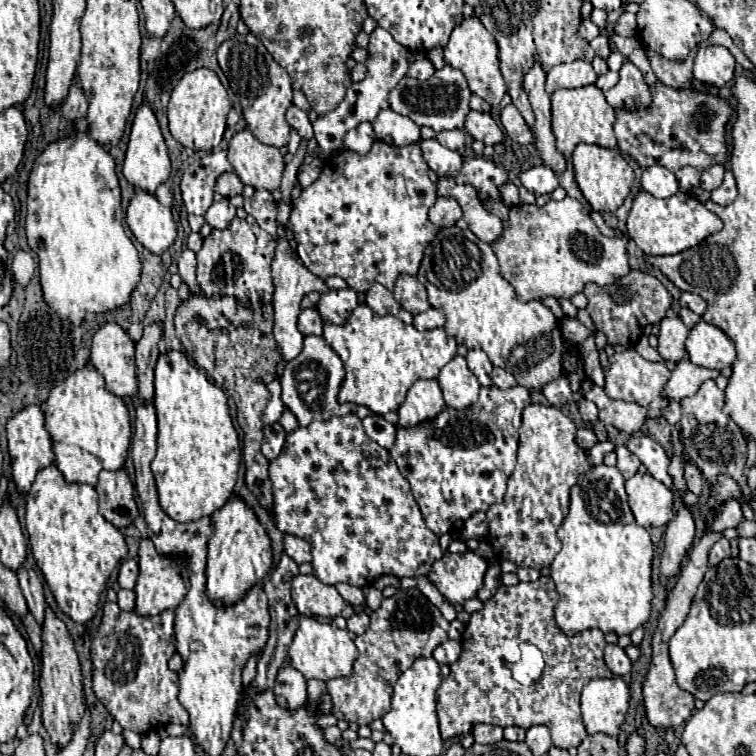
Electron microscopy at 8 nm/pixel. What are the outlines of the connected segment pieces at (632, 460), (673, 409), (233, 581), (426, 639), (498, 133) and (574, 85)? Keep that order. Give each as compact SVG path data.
M626 445L616 447L616 455L618 455L616 469L624 475L624 479L630 479L630 477L638 471L638 467L640 467L638 457L636 457L632 451L628 451L628 447L626 447Z
M671 401L669 405L662 411L662 416L669 422L669 424L678 424L682 416L680 403Z
M232 495L232 499L220 509L212 513L212 533L208 539L208 563L206 563L206 593L208 597L218 605L232 605L242 599L242 595L256 583L262 581L262 577L272 567L272 543L264 527L260 525L254 509L238 495Z
M400 589L396 595L382 601L382 605L370 615L370 627L366 633L354 639L360 655L354 661L352 675L330 679L328 693L332 697L332 715L336 719L354 721L358 725L370 725L370 721L384 717L390 711L392 685L400 673L408 669L416 659L432 657L432 651L448 639L448 621L442 617L420 589Z
M470 111L466 117L464 131L472 135L478 141L484 141L486 145L496 145L502 143L504 133L496 125L496 121L490 117L490 113L480 113L480 111Z
M576 59L572 63L560 63L548 71L546 77L546 91L552 95L556 89L578 89L584 85L596 83L596 73L590 63Z

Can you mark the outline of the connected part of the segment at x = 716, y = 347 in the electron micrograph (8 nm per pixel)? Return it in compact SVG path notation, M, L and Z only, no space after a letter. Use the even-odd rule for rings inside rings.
M702 319L690 329L686 351L692 363L718 371L732 365L736 359L736 347L732 339L720 327Z

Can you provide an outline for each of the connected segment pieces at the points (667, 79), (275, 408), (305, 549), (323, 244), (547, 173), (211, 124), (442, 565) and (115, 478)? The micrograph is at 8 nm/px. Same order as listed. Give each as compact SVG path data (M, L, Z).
M646 49L646 55L650 59L650 65L654 69L654 73L658 75L658 79L664 85L676 87L676 89L688 89L692 87L692 61L694 55L690 55L684 63L676 63L676 61L666 61L662 59L658 53L652 53Z
M274 379L272 383L268 383L268 389L270 389L270 401L264 407L264 415L262 415L264 425L276 423L284 411L284 403L280 401L280 381Z
M284 535L284 553L292 557L298 565L304 561L310 561L310 543L306 539L294 537L294 535Z
M376 141L366 155L354 151L340 151L328 159L320 177L306 189L302 189L296 203L292 203L290 223L292 235L298 243L298 257L320 279L338 275L352 289L366 293L374 281L392 291L398 275L416 275L424 247L434 239L434 227L428 221L428 209L436 201L436 185L428 177L428 165L422 159L418 143L404 147Z
M540 165L540 167L532 167L528 171L524 171L520 175L520 181L522 185L534 195L534 197L540 197L540 195L548 195L552 193L556 187L558 187L558 179L554 175L554 171L546 165Z
M196 69L192 73L186 73L178 85L172 89L170 101L168 101L168 121L170 121L170 133L172 137L190 149L208 151L220 144L226 126L227 115L230 111L230 99L220 83L218 75L210 69Z
M474 551L466 553L446 553L436 561L428 573L428 579L438 587L448 603L464 603L476 597L478 589L484 585L488 563Z
M124 469L102 471L96 491L100 513L118 529L128 527L138 517L138 507L134 501L134 485Z

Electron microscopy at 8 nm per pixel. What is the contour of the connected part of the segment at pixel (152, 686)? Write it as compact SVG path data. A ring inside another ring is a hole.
M106 601L90 651L92 651L92 663L94 663L94 693L100 699L100 703L108 709L108 713L120 723L122 729L146 733L168 723L188 725L188 713L178 701L178 677L174 687L174 671L168 669L168 659L176 653L172 611L164 611L162 615L156 615L156 617L138 617L136 613L122 611L116 603Z

